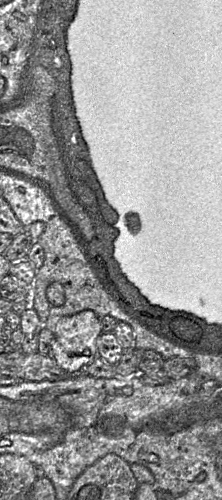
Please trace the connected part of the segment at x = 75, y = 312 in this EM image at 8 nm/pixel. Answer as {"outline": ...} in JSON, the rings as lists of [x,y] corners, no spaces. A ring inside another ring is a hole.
{"outline":[[[56,211],[56,215],[48,220],[38,238],[44,250],[44,262],[36,271],[33,280],[33,309],[46,329],[54,334],[51,345],[51,356],[59,367],[69,373],[81,373],[83,368],[97,357],[97,340],[103,333],[100,318],[111,316],[118,322],[128,324],[134,336],[134,349],[125,350],[120,361],[115,364],[115,377],[145,373],[137,368],[135,349],[153,350],[165,359],[172,357],[190,357],[193,351],[179,347],[146,330],[136,321],[127,316],[107,295],[100,282],[85,260],[75,238],[73,237],[64,217]],[[51,283],[61,284],[65,302],[61,306],[51,306],[46,290]]]}

